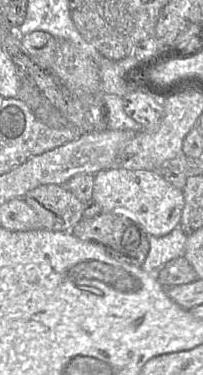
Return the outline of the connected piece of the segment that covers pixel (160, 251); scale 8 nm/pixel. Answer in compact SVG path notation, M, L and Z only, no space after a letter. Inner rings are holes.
M179 225L162 237L148 234L149 252L142 269L155 274L164 264L177 257L184 256L187 233Z

